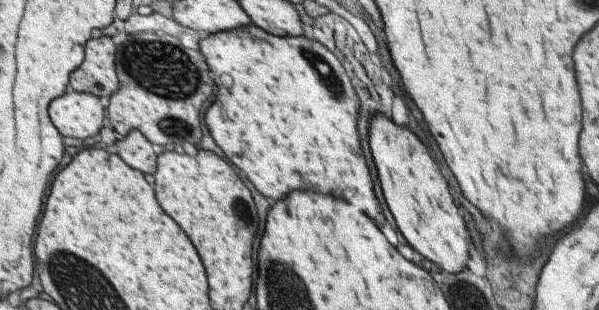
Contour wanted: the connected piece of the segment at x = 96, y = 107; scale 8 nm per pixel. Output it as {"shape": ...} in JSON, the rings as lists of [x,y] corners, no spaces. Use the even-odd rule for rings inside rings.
{"shape":[[[72,91],[50,103],[50,116],[64,136],[80,138],[87,144],[104,124],[104,106],[98,95]]]}

